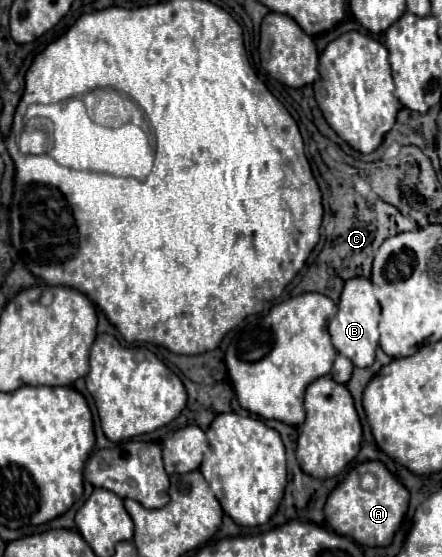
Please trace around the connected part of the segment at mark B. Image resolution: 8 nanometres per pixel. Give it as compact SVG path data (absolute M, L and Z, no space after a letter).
M350 278L340 294L338 314L330 320L328 332L332 336L334 348L352 360L354 366L366 368L374 362L376 346L378 346L378 320L380 320L380 304L374 296L374 286L368 278Z

